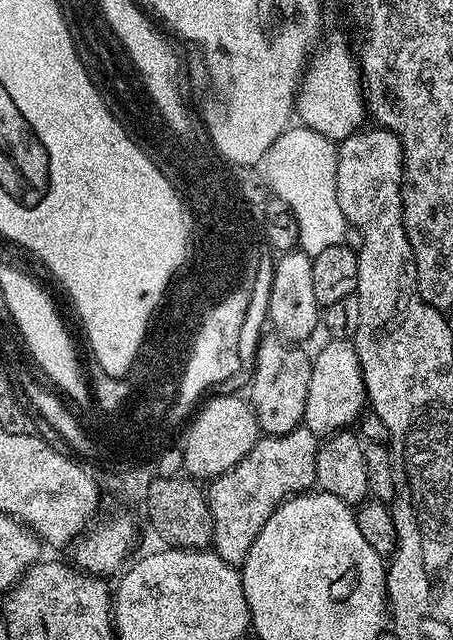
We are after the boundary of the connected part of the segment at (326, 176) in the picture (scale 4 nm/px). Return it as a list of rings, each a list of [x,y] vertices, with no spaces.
[[[301,123],[280,133],[264,158],[264,180],[269,192],[296,215],[298,249],[310,258],[347,240],[348,222],[344,211],[340,211],[340,199],[336,199],[337,162],[338,145]]]

